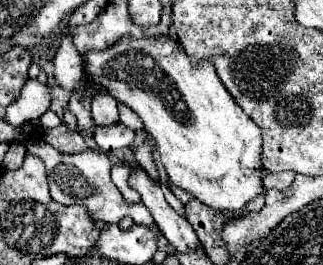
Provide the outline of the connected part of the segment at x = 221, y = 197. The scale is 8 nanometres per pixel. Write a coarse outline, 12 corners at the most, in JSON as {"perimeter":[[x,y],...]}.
{"perimeter":[[123,38],[87,76],[143,120],[173,186],[265,192],[261,130],[213,64]]}

